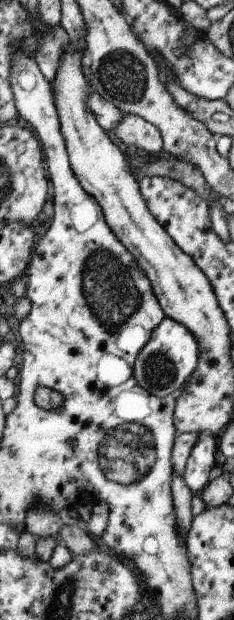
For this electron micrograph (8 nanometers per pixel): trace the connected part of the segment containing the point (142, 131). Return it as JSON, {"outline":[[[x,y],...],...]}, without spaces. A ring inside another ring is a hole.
{"outline":[[[125,115],[115,123],[110,135],[119,146],[133,145],[139,157],[148,158],[151,153],[162,149],[158,130],[137,116]]]}

